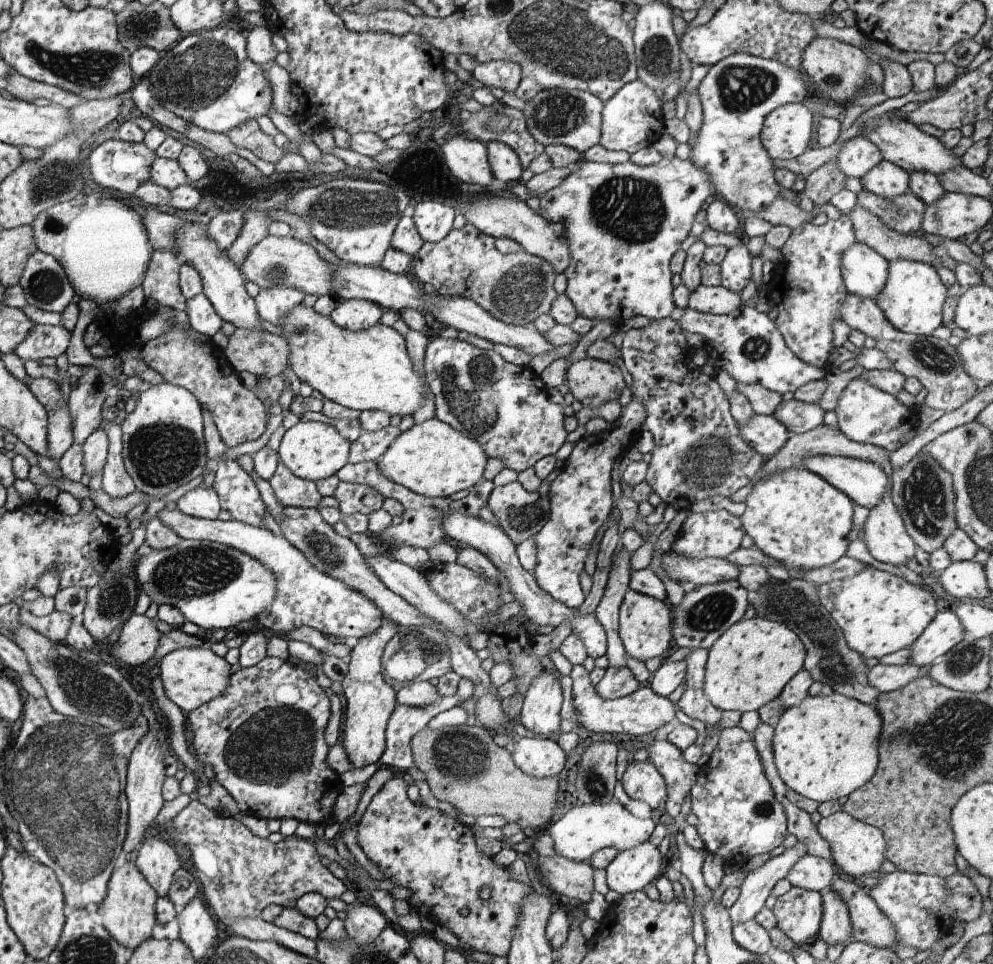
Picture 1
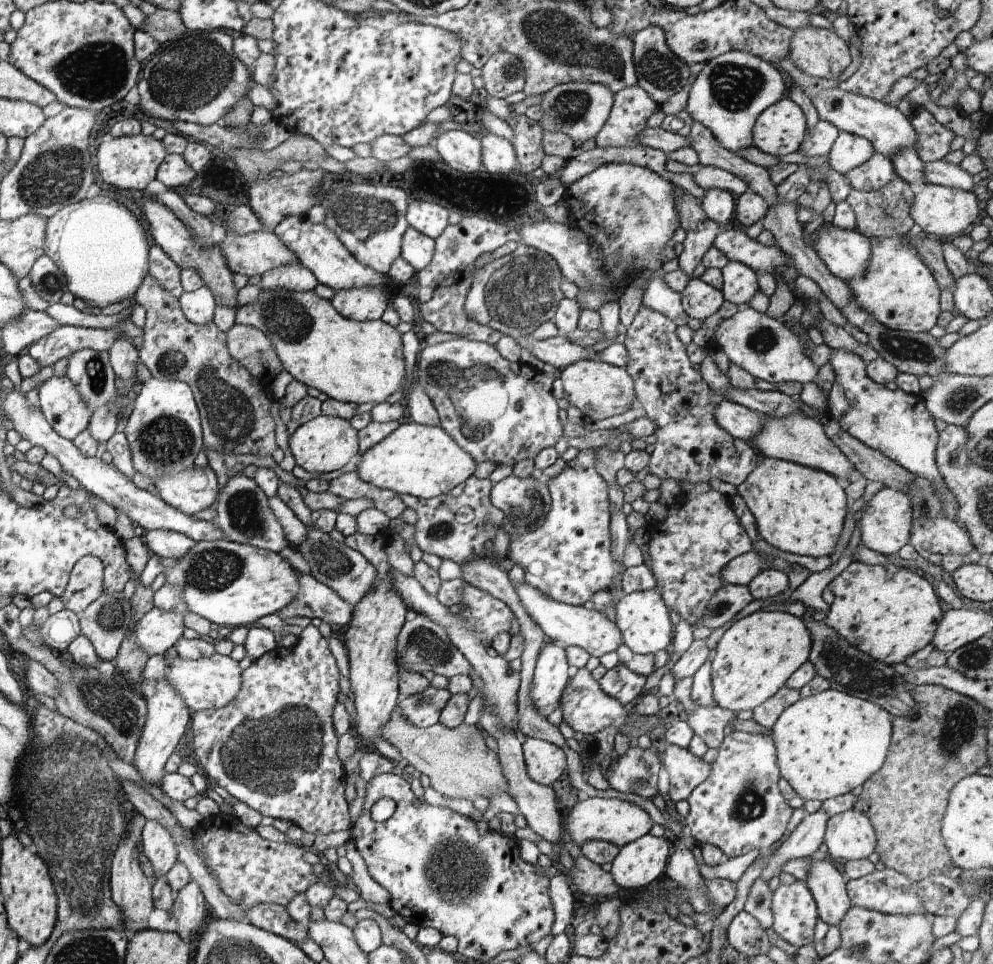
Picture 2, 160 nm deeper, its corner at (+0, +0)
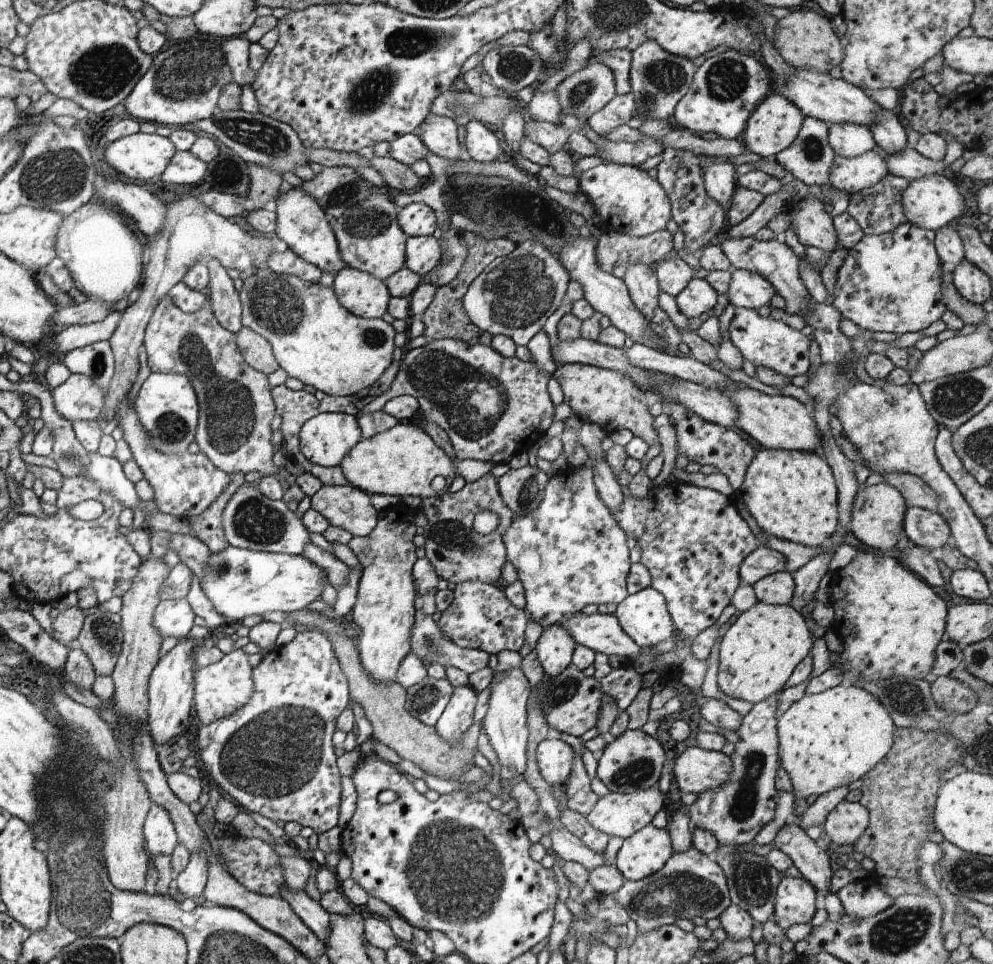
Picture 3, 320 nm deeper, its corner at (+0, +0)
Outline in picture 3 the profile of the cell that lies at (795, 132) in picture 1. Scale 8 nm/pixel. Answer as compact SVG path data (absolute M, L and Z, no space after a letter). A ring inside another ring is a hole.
M771 93L752 111L742 132L741 140L747 152L755 152L766 158L776 157L779 152L794 142L804 119L805 116L793 102L790 102L790 99Z

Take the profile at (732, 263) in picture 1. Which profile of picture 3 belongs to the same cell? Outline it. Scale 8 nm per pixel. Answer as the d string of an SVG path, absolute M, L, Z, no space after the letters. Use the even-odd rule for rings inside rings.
M732 269L729 289L726 295L729 298L729 302L734 306L758 310L761 306L769 305L772 296L775 294L777 294L777 290L774 285L761 274L742 269Z

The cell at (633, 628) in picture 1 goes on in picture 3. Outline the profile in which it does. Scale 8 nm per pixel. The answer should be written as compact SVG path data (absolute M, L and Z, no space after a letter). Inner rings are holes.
M648 586L629 594L613 612L624 632L641 647L654 647L675 637L676 628L667 609L665 596Z

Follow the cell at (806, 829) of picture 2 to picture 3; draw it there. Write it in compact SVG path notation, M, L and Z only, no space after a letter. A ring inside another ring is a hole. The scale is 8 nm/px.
M840 785L835 789L821 794L817 800L810 805L803 815L798 819L799 825L806 830L810 827L820 826L824 823L830 811L846 798L849 793L848 785Z

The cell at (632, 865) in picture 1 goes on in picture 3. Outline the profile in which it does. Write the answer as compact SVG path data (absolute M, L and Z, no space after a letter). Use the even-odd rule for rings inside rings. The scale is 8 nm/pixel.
M650 823L624 839L614 864L626 880L639 881L658 872L672 855L669 829Z

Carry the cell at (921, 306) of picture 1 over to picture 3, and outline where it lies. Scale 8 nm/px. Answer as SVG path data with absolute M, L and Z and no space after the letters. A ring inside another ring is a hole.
M903 222L894 230L879 235L864 235L848 249L837 273L832 306L842 318L852 320L860 329L895 332L920 332L945 313L947 306L942 296L943 264L935 247L935 231Z

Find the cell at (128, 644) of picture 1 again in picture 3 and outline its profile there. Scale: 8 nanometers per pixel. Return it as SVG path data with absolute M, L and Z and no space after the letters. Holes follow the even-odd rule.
M186 597L165 600L157 606L155 625L162 635L174 636L180 640L189 636L195 616Z

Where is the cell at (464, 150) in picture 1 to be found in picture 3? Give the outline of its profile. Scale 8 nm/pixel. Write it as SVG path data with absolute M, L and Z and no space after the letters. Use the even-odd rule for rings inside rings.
M430 112L418 130L420 140L434 154L442 158L461 159L462 148L458 142L458 124L455 120Z

